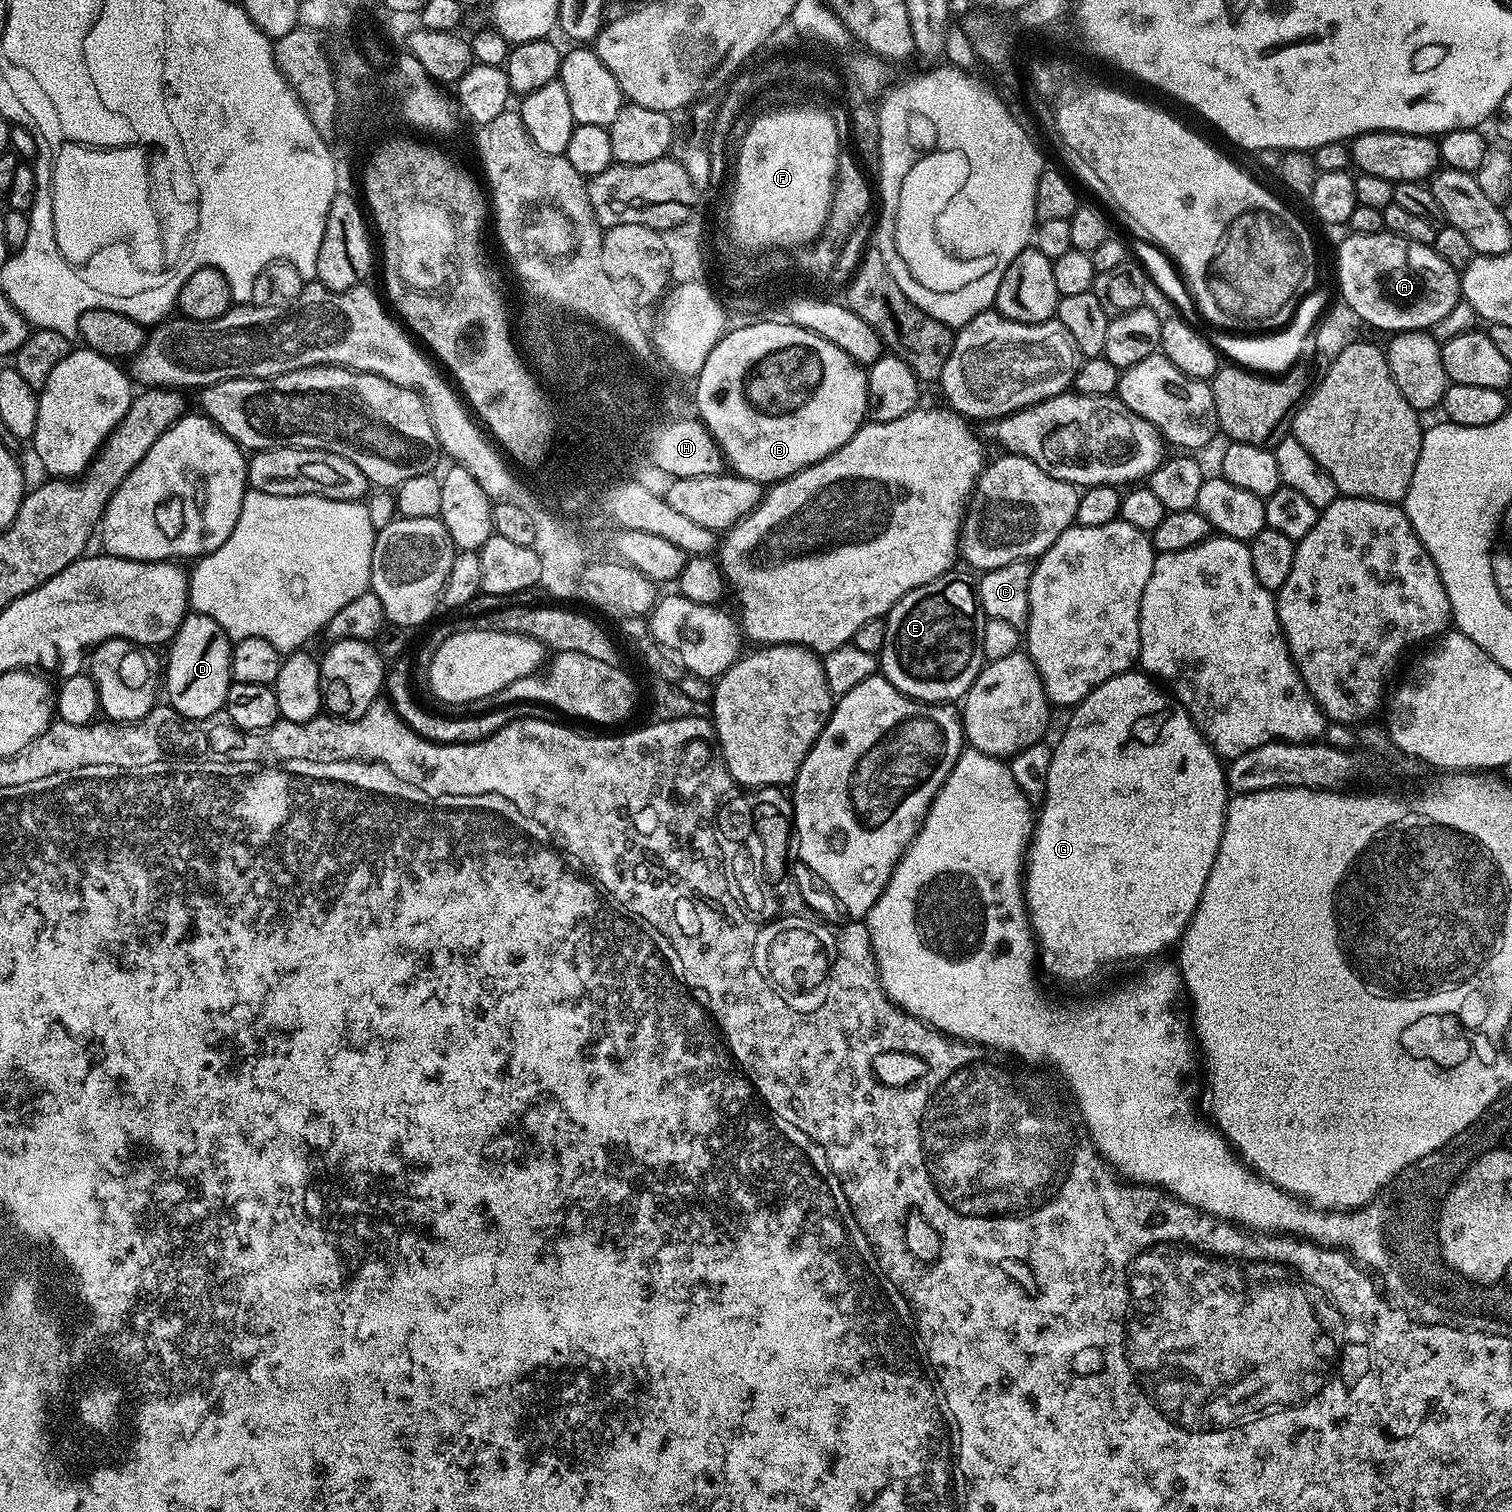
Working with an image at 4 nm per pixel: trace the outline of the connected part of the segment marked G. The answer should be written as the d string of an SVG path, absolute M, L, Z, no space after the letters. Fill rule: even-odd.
M1129 670L1102 682L1086 698L1080 701L1071 709L1072 717L1068 720L1068 725L1064 728L1064 733L1060 736L1060 741L1055 742L1050 758L1050 770L1046 777L1046 788L1043 803L1039 805L1038 815L1034 820L1034 835L1026 857L1026 899L1028 902L1028 916L1032 921L1032 931L1036 937L1039 951L1042 953L1042 962L1058 976L1068 978L1070 976L1088 976L1099 964L1108 964L1111 960L1128 960L1131 956L1156 956L1163 948L1168 948L1177 943L1184 935L1186 926L1202 898L1202 890L1206 888L1206 878L1210 876L1210 870L1214 866L1214 858L1220 849L1222 834L1224 833L1224 815L1228 812L1228 802L1230 799L1230 789L1225 765L1216 751L1204 740L1204 735L1196 729L1196 724L1190 718L1190 714L1174 699L1153 677L1140 670Z

